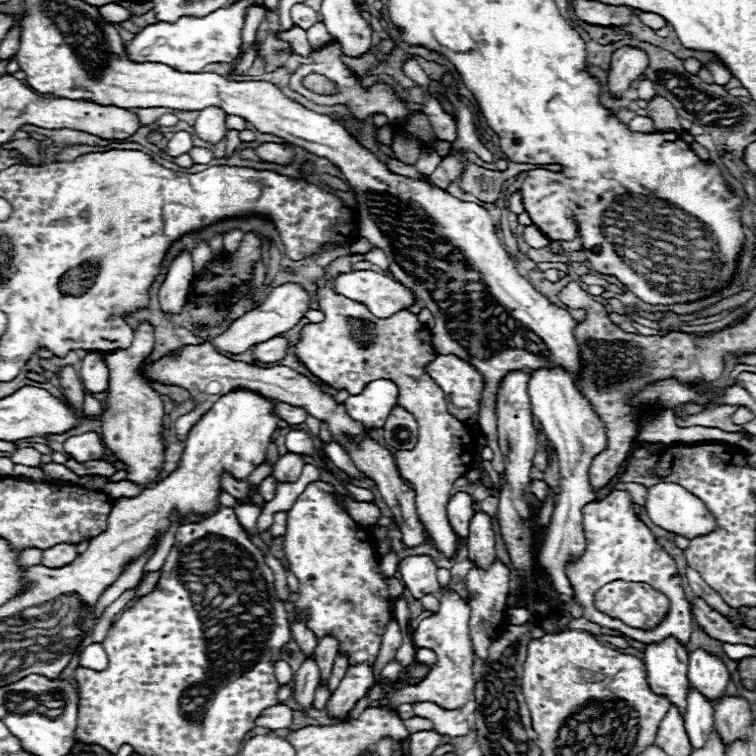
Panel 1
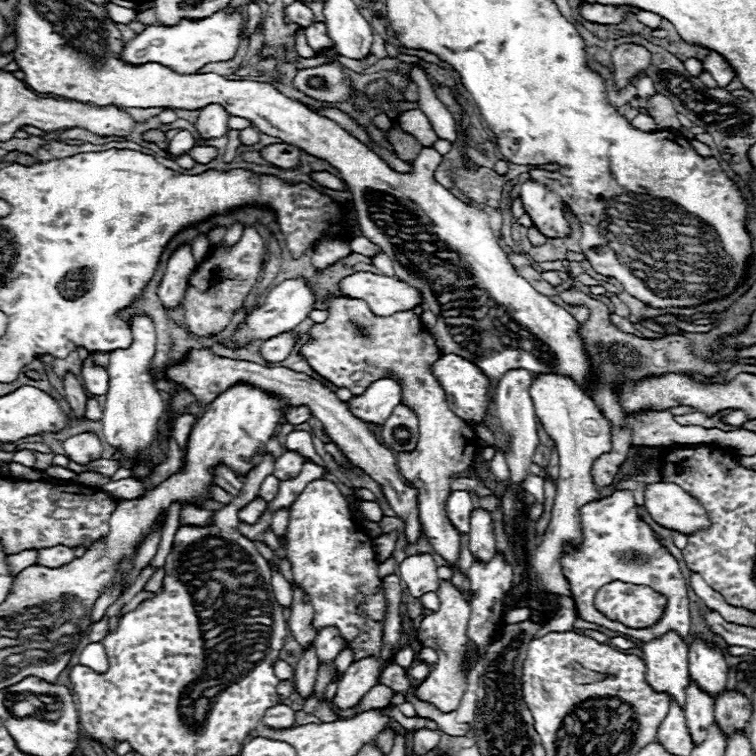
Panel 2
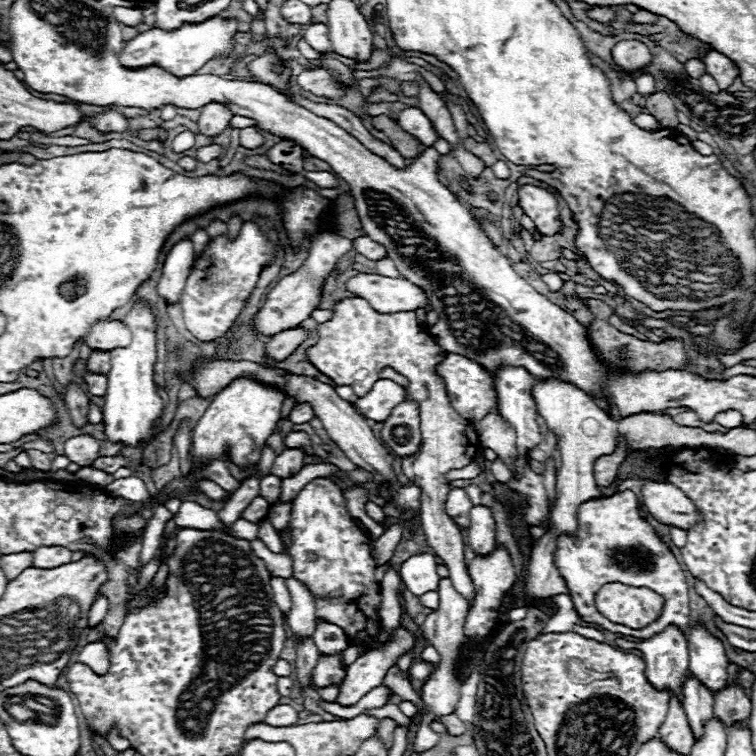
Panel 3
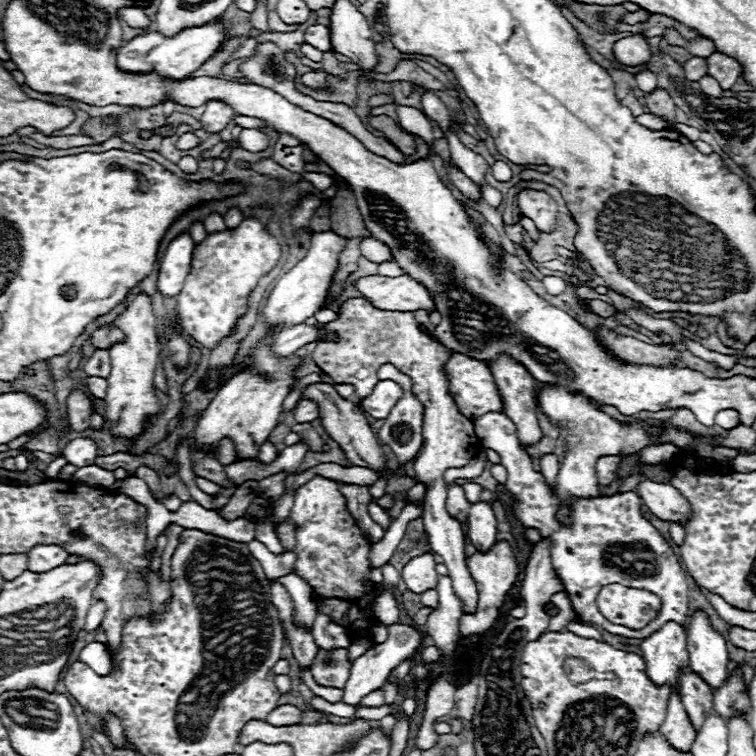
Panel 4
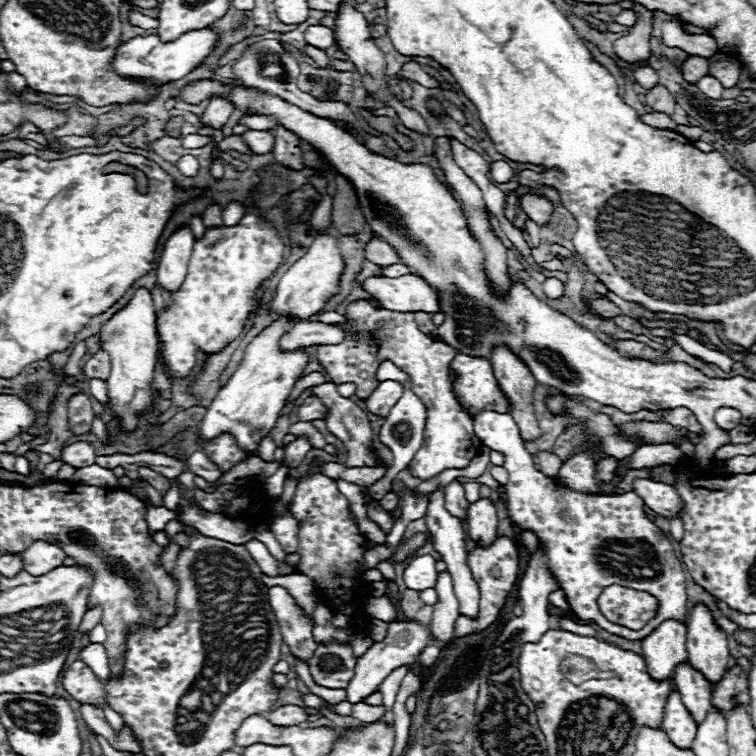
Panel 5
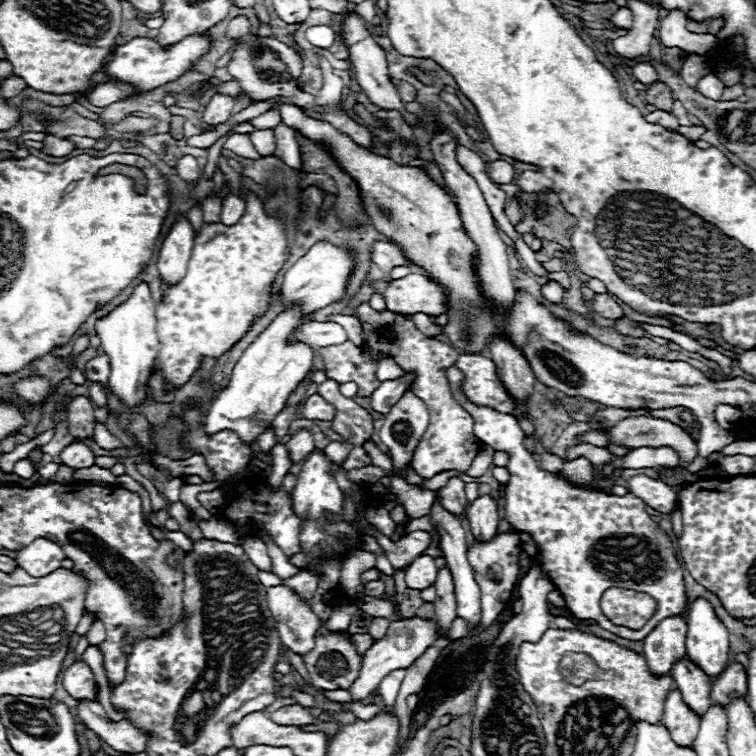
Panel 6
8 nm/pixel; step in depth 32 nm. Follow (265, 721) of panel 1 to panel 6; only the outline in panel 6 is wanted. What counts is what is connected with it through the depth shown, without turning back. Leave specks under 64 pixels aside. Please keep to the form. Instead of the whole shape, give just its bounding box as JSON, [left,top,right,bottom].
[270,704,314,726]

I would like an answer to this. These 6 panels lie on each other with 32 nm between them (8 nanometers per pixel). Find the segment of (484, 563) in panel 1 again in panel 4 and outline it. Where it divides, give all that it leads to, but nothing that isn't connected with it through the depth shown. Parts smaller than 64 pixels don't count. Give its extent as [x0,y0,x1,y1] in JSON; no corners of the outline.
[468,502,496,552]

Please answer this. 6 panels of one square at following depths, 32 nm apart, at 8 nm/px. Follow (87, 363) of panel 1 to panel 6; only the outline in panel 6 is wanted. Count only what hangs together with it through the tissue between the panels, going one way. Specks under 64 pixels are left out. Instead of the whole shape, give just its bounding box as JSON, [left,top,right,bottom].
[90,382,106,406]

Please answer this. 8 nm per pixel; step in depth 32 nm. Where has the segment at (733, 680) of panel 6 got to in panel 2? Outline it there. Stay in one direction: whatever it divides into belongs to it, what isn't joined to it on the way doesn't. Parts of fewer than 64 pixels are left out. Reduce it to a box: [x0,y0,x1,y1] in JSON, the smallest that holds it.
[714,692,752,740]

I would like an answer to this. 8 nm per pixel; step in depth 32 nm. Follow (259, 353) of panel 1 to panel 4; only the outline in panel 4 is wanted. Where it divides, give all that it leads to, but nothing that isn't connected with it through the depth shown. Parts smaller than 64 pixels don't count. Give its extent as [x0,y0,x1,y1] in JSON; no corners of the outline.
[272,324,318,356]

